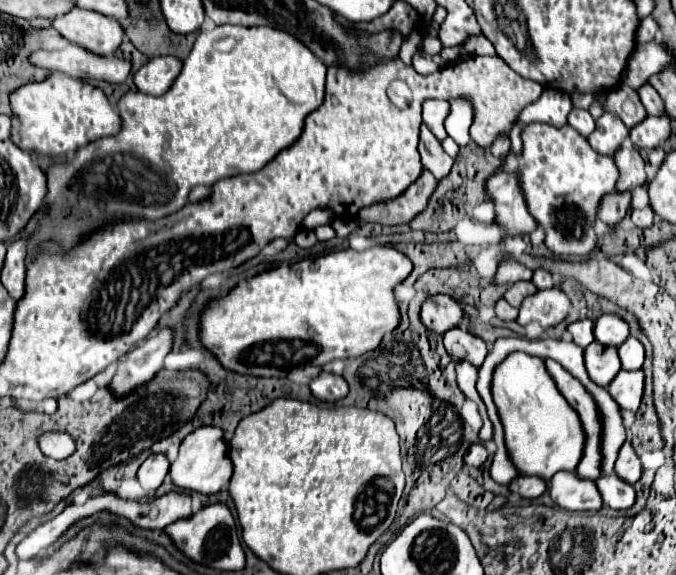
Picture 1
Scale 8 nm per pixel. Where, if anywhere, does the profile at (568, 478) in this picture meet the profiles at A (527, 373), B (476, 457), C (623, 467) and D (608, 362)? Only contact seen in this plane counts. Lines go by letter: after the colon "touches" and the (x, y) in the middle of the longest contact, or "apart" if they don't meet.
A: touches (560, 471)
B: apart
C: apart
D: apart

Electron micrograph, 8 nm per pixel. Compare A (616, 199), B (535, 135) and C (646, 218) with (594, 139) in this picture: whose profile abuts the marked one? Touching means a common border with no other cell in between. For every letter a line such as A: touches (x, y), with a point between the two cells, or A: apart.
A: apart
B: touches (596, 150)
C: apart

